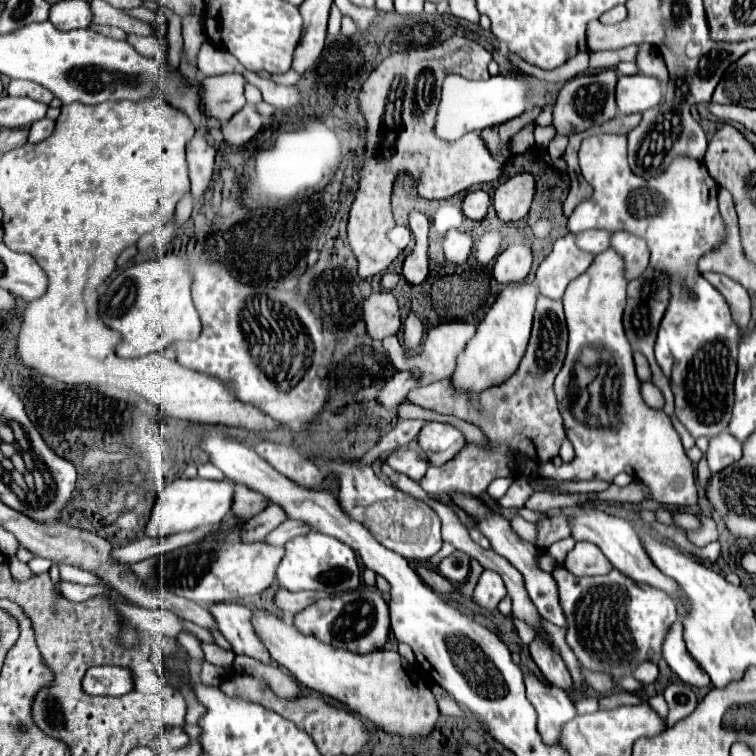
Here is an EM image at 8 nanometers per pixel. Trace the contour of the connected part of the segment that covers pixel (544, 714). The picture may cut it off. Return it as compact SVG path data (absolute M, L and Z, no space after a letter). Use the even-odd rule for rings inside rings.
M526 674L524 676L524 684L526 684L526 696L530 700L530 704L536 708L538 712L538 732L542 734L542 740L550 746L558 746L558 736L562 734L562 724L570 722L576 716L576 708L574 702L568 700L568 694L556 686L548 686L542 684L534 674Z

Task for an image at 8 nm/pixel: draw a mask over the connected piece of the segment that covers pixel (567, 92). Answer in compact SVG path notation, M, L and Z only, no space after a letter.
M598 70L596 74L580 74L564 84L554 104L554 128L558 136L572 136L570 132L584 132L598 122L606 122L618 114L614 102L614 88L616 88L616 70Z

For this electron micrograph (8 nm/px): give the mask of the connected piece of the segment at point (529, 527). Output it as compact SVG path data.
M522 516L512 518L512 530L514 530L522 540L526 540L526 542L532 542L534 536L536 536L536 526L534 526L532 522L524 520Z

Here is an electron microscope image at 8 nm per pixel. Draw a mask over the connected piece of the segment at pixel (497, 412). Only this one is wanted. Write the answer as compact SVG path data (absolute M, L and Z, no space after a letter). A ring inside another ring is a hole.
M538 294L534 328L528 350L520 362L520 368L510 376L508 382L480 392L478 398L468 398L468 392L454 392L448 380L420 386L408 392L406 396L408 402L434 410L438 414L462 418L478 426L488 440L486 448L468 442L466 448L462 448L462 452L458 452L454 460L448 460L438 468L428 468L426 476L420 480L420 486L424 488L426 494L434 496L434 494L460 492L460 494L478 496L488 488L492 480L516 478L520 474L520 464L516 462L514 452L526 456L534 464L552 462L558 456L560 444L564 440L564 426L552 384L564 364L566 342L568 342L568 332L566 332L562 300L546 300L546 296Z

